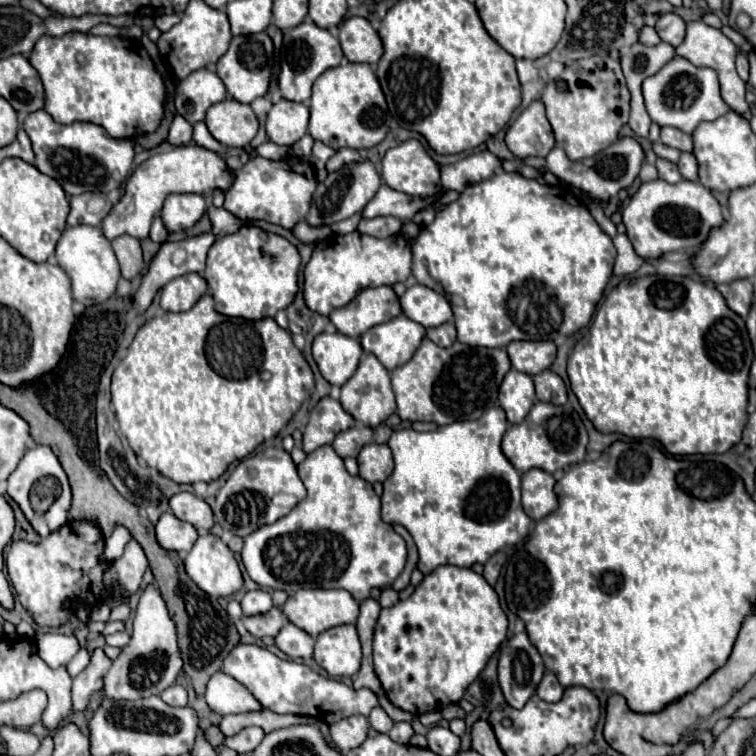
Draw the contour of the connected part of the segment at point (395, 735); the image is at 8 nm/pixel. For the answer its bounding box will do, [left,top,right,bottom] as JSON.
[389,722,413,744]

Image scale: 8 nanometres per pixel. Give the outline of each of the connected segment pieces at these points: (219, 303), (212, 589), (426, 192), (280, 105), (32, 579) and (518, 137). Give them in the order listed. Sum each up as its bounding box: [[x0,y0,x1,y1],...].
[[203,226,301,320],[185,534,243,596],[381,140,443,198],[265,100,309,146],[5,522,147,628],[505,100,555,160]]

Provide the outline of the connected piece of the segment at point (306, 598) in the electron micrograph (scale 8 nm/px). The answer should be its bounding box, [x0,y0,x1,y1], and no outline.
[281,588,359,638]

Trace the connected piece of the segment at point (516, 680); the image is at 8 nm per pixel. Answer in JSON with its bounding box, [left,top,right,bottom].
[499,632,543,710]

